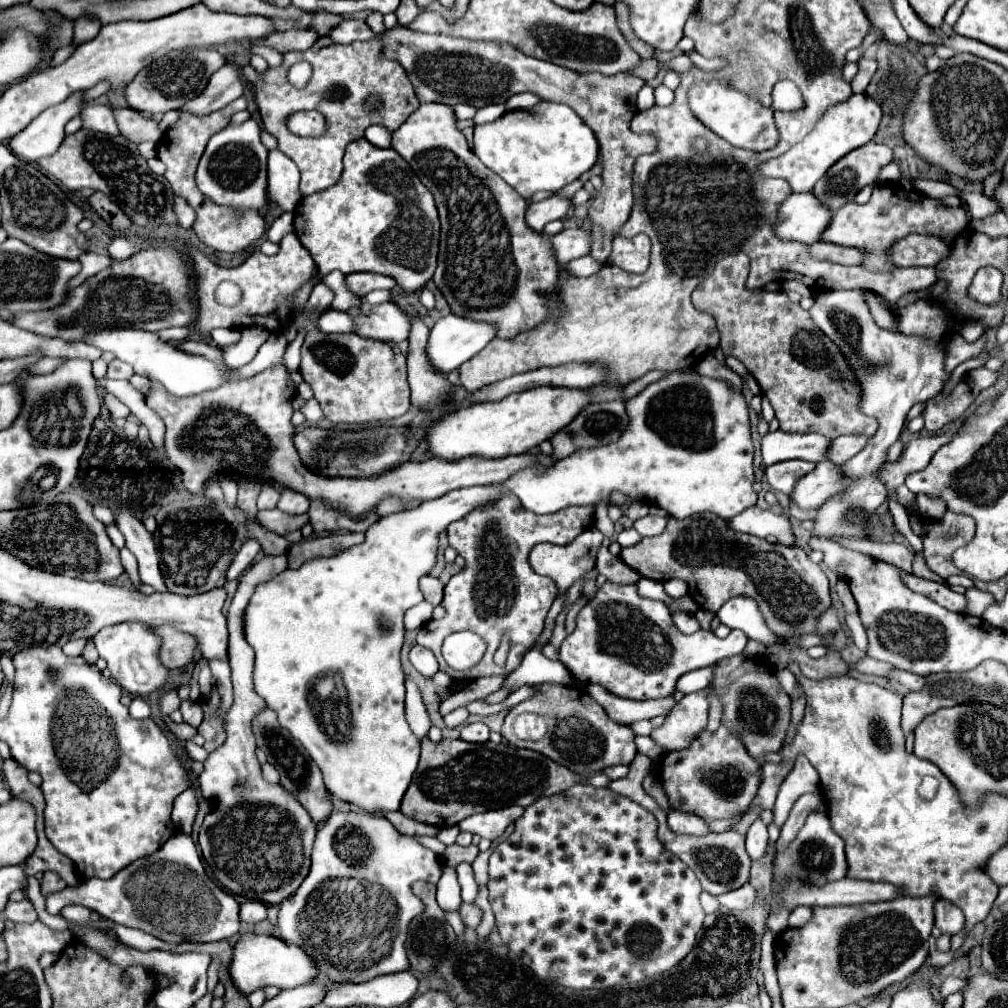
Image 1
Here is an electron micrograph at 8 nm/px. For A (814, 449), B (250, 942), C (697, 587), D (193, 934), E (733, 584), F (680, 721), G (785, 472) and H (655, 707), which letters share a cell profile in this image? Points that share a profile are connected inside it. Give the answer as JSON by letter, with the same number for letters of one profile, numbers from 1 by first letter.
{"A":1,"B":2,"C":3,"D":4,"E":3,"F":5,"G":6,"H":7}

